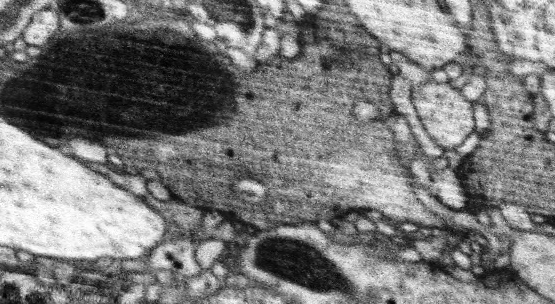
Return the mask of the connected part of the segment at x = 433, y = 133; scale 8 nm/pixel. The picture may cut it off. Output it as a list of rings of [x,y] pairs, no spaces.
[[[429,82],[411,91],[412,104],[415,107],[415,115],[418,115],[426,133],[442,148],[454,150],[460,145],[472,131],[474,131],[474,119],[472,119],[472,105],[470,100],[462,95],[459,89],[454,89],[447,83]]]

